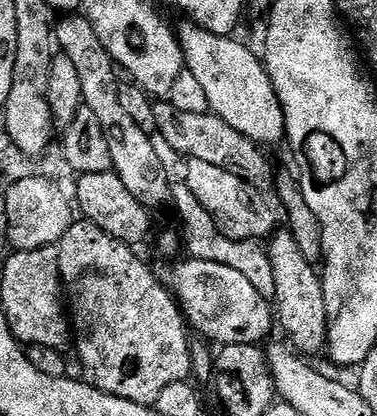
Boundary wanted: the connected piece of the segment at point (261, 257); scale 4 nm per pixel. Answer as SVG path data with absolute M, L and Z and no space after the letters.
M183 181L177 182L173 186L172 203L174 208L176 207L177 213L180 214L181 221L184 222L185 236L183 235L183 238L186 240L186 247L192 250L189 251L191 258L218 261L218 265L230 265L230 269L238 269L238 273L242 273L242 277L246 277L246 281L250 281L250 285L254 285L254 289L258 289L258 293L262 293L264 299L275 300L274 269L270 265L267 250L259 242L233 239L217 229L210 213L206 213L206 209L202 209L198 197L194 197L194 193L190 193L190 189Z

